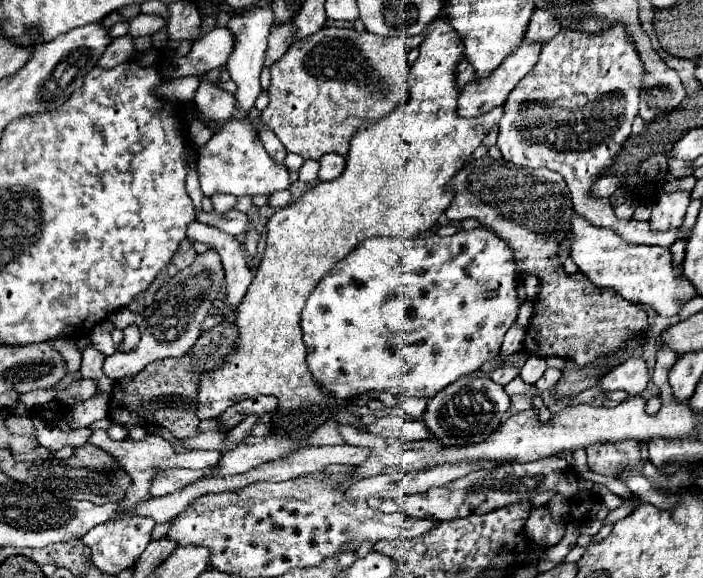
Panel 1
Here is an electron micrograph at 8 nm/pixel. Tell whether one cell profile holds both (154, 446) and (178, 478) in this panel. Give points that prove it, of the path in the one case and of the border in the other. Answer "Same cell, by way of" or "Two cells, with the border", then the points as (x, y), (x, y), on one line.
Two cells, with the border (151, 484), (150, 482), (152, 481), (152, 478), (155, 478), (160, 472), (166, 471), (167, 469), (204, 469), (207, 467), (217, 465)

